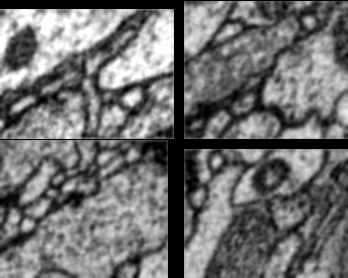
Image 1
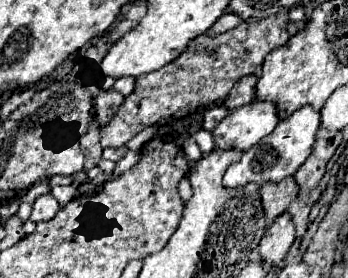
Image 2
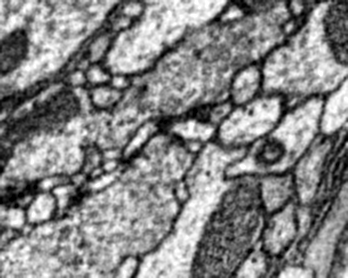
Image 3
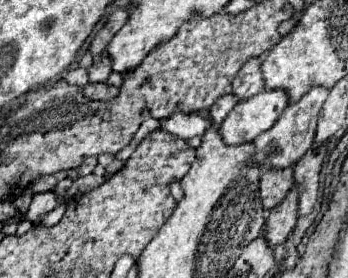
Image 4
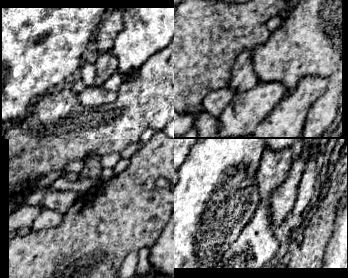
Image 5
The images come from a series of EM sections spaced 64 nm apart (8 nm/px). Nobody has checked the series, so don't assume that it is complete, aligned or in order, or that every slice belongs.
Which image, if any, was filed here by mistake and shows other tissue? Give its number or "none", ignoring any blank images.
none

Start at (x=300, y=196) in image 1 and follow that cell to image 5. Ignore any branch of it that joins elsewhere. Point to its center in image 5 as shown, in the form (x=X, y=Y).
(x=273, y=170)

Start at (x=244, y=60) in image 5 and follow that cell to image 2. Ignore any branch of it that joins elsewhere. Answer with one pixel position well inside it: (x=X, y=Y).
(x=245, y=92)

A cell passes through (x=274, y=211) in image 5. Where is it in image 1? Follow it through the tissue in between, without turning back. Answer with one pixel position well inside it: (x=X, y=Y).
(x=277, y=269)

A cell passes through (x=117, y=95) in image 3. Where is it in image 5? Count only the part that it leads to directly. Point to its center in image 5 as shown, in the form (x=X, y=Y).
(x=92, y=97)

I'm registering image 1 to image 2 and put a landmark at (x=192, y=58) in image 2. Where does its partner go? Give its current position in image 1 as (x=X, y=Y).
(x=201, y=58)

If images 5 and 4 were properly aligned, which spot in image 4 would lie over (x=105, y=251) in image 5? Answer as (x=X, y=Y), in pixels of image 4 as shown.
(x=96, y=251)

